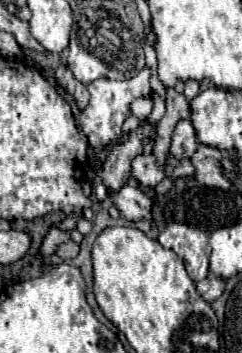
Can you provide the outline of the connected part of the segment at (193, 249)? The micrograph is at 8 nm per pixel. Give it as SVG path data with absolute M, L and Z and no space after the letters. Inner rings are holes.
M172 222L160 232L160 244L164 248L174 250L186 266L186 272L192 280L204 280L208 276L208 234L200 228L192 228L188 224Z

